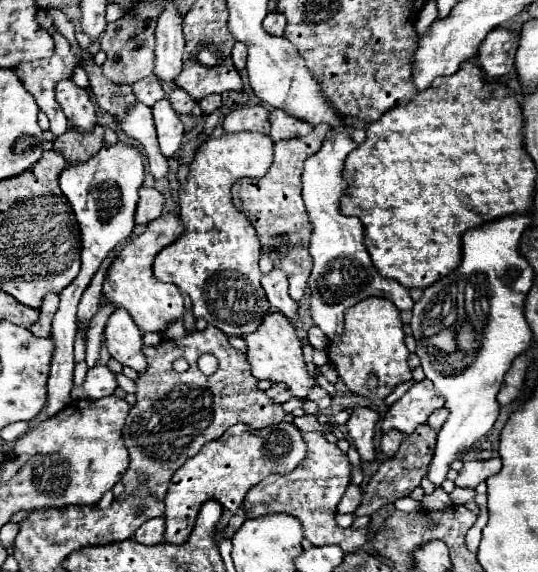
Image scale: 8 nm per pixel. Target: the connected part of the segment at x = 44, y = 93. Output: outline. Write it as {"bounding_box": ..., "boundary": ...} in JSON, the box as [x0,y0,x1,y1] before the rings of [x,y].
{"bounding_box":[16,34,80,136],"boundary":[[[54,34],[52,38],[54,38],[54,42],[56,42],[56,52],[54,52],[54,56],[48,58],[48,60],[22,62],[22,66],[16,66],[16,74],[18,74],[18,78],[22,80],[22,84],[26,86],[26,90],[36,98],[40,110],[46,112],[46,116],[48,116],[48,120],[50,120],[50,130],[52,130],[52,134],[54,134],[54,136],[62,136],[62,134],[66,132],[66,128],[68,128],[68,120],[66,120],[64,112],[60,110],[60,106],[58,106],[58,102],[56,102],[56,98],[54,98],[54,86],[56,86],[58,80],[72,76],[72,68],[74,68],[76,60],[80,60],[80,56],[76,56],[76,54],[70,50],[70,44],[68,44],[68,40],[66,40],[62,34]]]}

